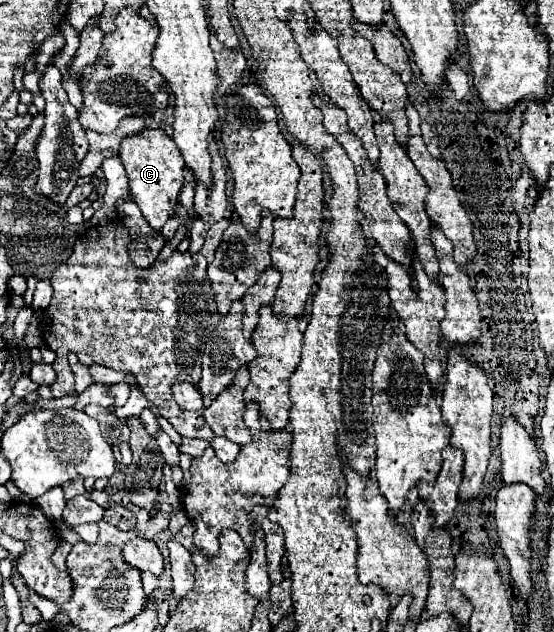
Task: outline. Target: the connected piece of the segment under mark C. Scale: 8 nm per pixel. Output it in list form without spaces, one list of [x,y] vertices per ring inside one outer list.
[[[146,127],[140,133],[122,139],[118,155],[126,167],[130,193],[136,205],[140,207],[150,227],[154,227],[154,231],[160,231],[168,221],[168,217],[174,213],[180,189],[184,185],[184,175],[182,175],[184,161],[182,161],[182,155],[178,153],[176,143],[172,141],[172,137],[164,133],[162,127],[158,129]]]

